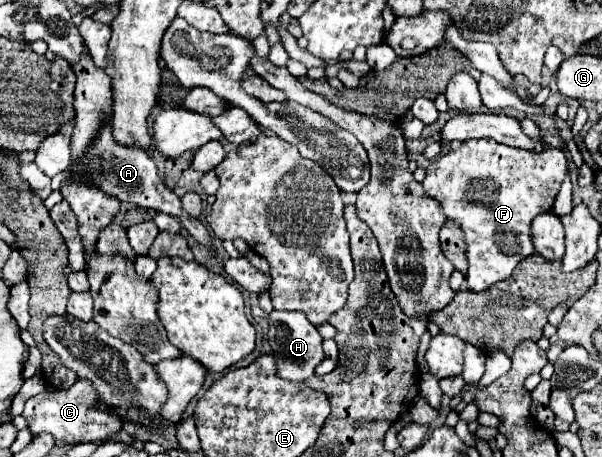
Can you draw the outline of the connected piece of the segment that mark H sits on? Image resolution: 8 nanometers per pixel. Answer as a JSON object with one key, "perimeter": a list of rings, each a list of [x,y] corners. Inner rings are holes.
{"perimeter":[[[272,310],[268,316],[268,326],[268,342],[276,360],[276,374],[282,380],[304,384],[310,376],[314,376],[316,366],[324,360],[322,336],[316,326],[310,324],[310,320],[298,310]]]}

